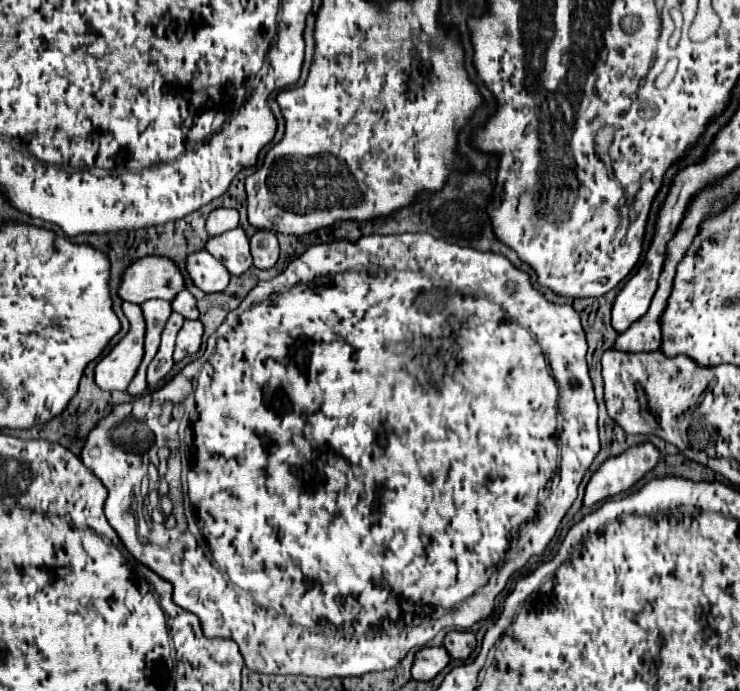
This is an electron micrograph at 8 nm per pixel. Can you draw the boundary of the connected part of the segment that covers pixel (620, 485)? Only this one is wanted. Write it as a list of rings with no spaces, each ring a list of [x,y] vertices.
[[[642,442],[618,456],[608,458],[588,482],[584,506],[594,506],[600,500],[626,492],[634,482],[650,472],[658,464],[658,460],[660,450],[650,442]]]

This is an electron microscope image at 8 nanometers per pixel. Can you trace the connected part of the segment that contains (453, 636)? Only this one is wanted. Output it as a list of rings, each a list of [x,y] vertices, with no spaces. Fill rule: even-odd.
[[[452,630],[444,638],[444,646],[452,658],[466,660],[470,652],[476,648],[476,636],[470,630]]]

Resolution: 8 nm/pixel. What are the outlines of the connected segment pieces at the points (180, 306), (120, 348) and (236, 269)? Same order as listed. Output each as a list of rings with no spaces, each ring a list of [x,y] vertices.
[[[182,290],[174,300],[172,300],[172,310],[182,314],[188,320],[198,320],[198,308],[196,308],[196,298],[188,292]]]
[[[124,302],[122,310],[130,320],[130,332],[96,366],[96,384],[102,390],[110,390],[110,392],[112,390],[124,392],[128,388],[144,354],[146,322],[142,308],[138,304]]]
[[[240,226],[234,230],[228,230],[220,236],[212,236],[206,244],[206,250],[216,260],[220,260],[228,268],[228,272],[234,276],[244,274],[252,266],[248,236]]]

